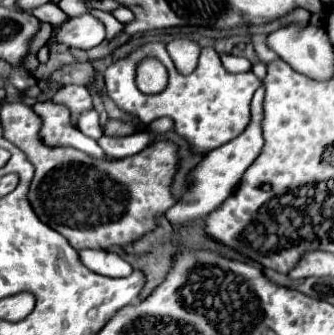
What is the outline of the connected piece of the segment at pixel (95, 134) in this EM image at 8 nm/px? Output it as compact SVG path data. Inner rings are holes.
M89 110L85 114L81 114L79 118L79 130L93 138L93 140L99 140L103 136L103 130L101 130L101 124L99 124L99 114L95 110Z

